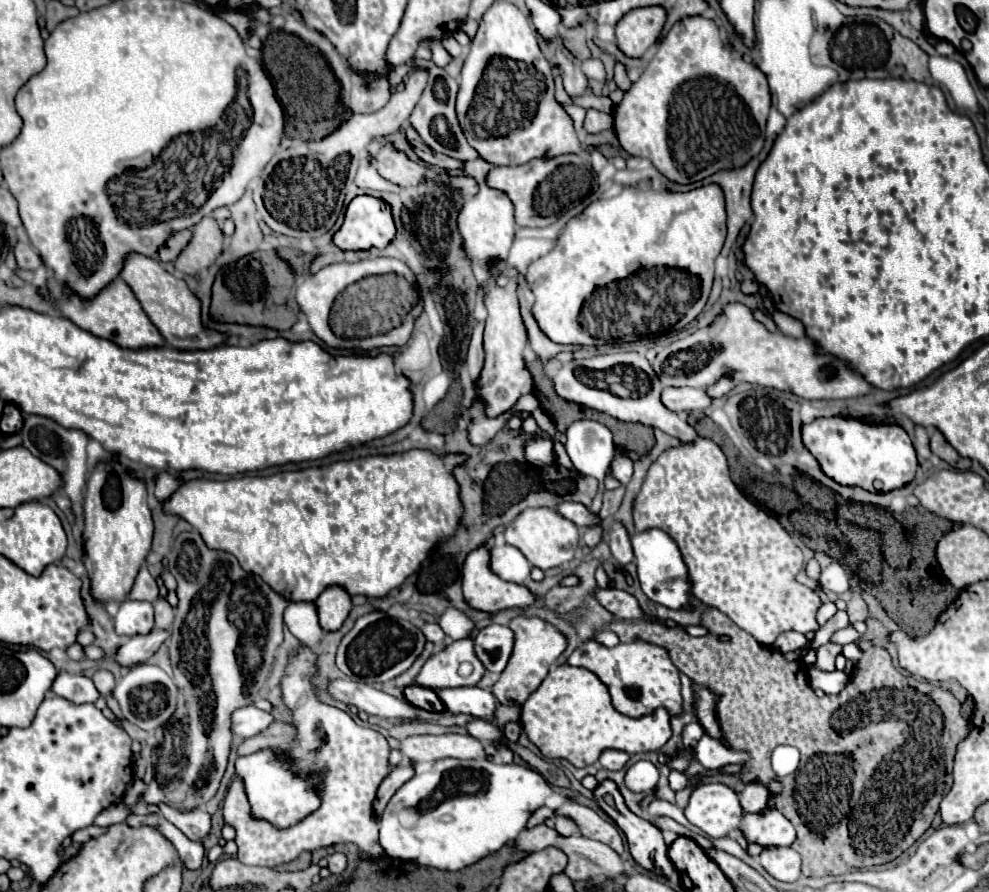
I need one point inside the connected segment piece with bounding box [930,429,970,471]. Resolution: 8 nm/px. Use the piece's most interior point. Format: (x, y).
(938, 444)

